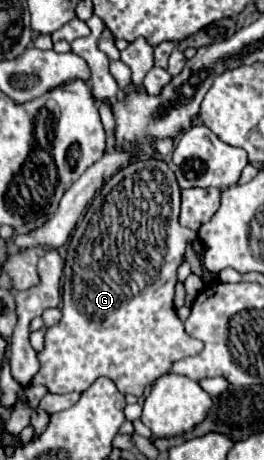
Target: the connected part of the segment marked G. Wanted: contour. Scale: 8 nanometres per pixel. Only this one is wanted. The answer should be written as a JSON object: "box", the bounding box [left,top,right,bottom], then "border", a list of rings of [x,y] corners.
{"box":[32,161,202,397],"border":[[[136,161],[136,163],[130,163],[128,167],[120,169],[104,187],[102,191],[94,197],[92,205],[88,207],[88,211],[84,213],[82,221],[76,225],[74,233],[92,233],[92,251],[80,255],[72,249],[72,243],[70,243],[70,253],[68,253],[68,261],[76,261],[76,257],[84,257],[84,267],[80,273],[76,271],[68,271],[66,273],[66,281],[64,281],[64,289],[62,289],[62,319],[58,325],[50,327],[44,335],[44,349],[38,353],[38,359],[40,359],[40,371],[32,377],[32,385],[44,385],[50,393],[70,393],[70,391],[86,391],[98,377],[108,377],[110,381],[114,381],[114,385],[118,387],[120,393],[132,393],[136,397],[140,397],[144,393],[144,389],[148,385],[152,385],[160,375],[168,373],[172,369],[172,363],[184,359],[184,357],[190,357],[190,355],[198,355],[202,351],[202,341],[196,341],[194,337],[190,337],[186,331],[184,331],[184,323],[180,321],[180,317],[176,315],[176,309],[174,309],[174,285],[176,285],[176,269],[184,257],[184,251],[186,247],[190,245],[192,239],[196,239],[196,233],[192,233],[192,229],[186,229],[180,225],[178,221],[178,215],[180,215],[180,187],[178,187],[178,181],[172,173],[172,169],[164,163],[164,161]]]}

